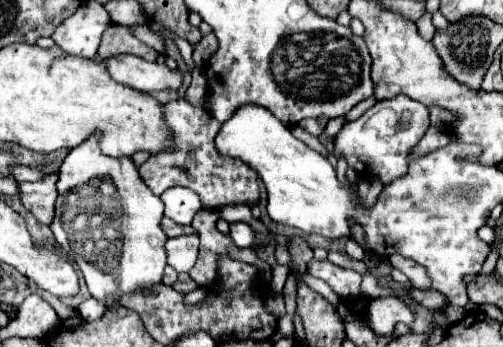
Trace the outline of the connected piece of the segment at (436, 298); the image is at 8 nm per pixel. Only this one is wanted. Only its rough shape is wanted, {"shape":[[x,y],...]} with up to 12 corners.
{"shape":[[417,291],[411,297],[435,311],[449,305],[439,291]]}

